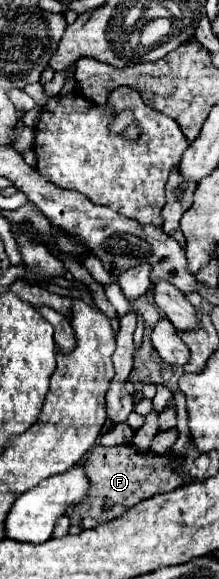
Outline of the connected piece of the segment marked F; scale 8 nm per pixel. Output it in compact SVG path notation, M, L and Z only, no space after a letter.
M117 445L117 447L93 447L85 459L83 469L89 479L89 491L75 507L67 511L67 517L73 525L81 529L93 529L101 523L109 523L111 519L119 517L121 513L129 511L143 499L149 499L157 493L169 493L183 485L183 477L175 477L171 473L171 457L169 455L155 455L135 453L131 445Z

